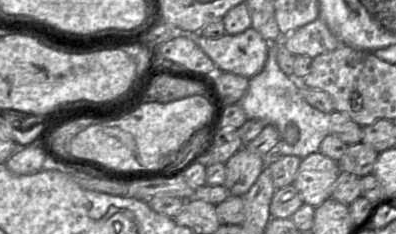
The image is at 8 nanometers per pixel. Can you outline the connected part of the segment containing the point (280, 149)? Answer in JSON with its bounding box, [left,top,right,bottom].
[237,37,330,159]

